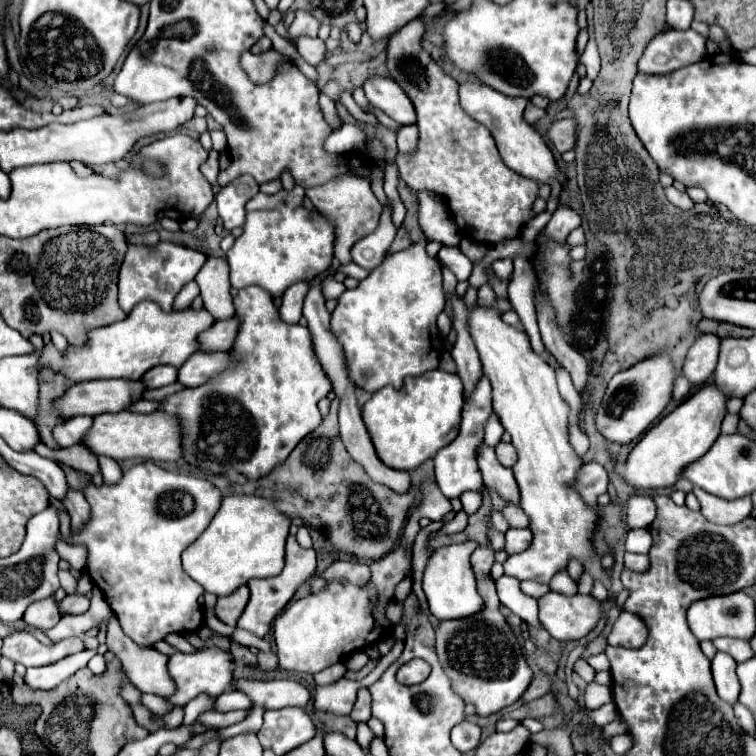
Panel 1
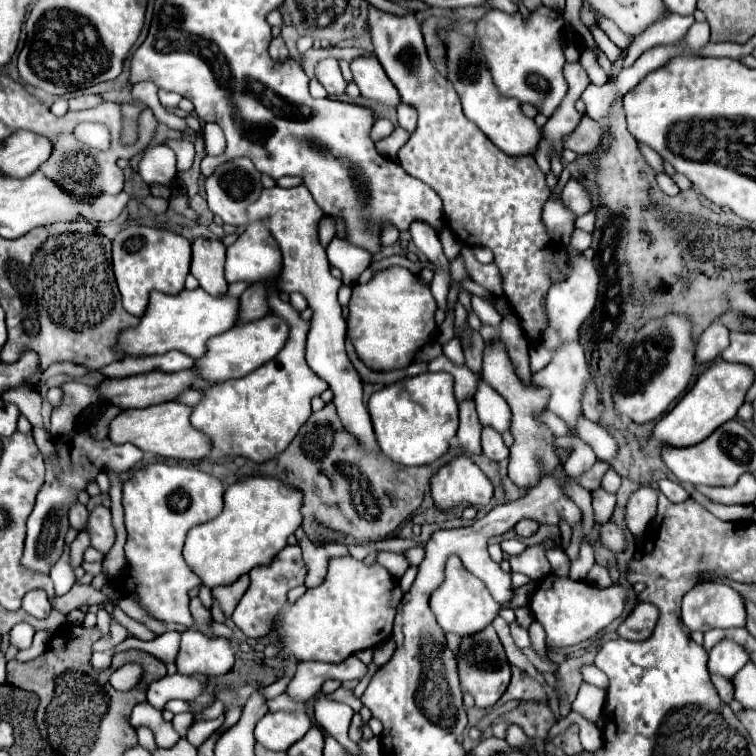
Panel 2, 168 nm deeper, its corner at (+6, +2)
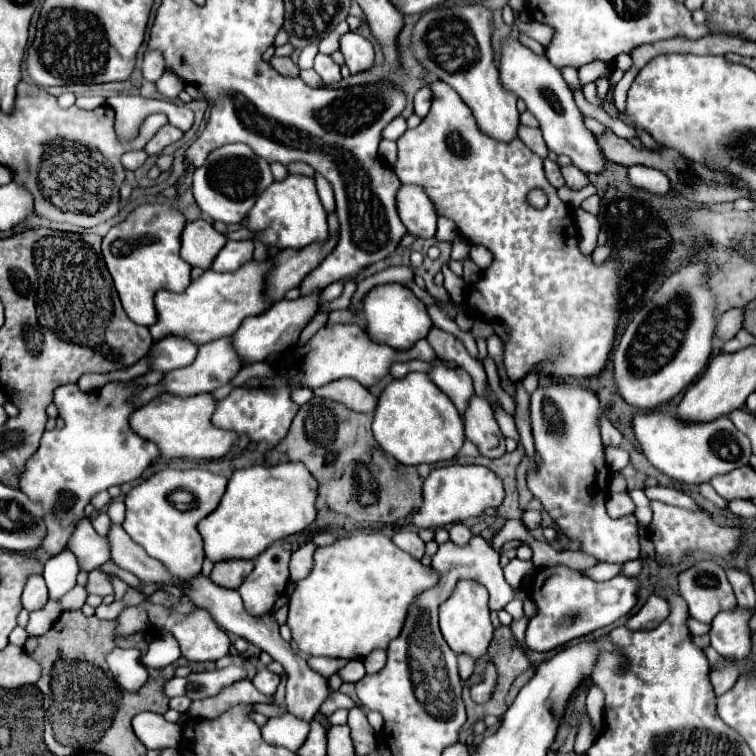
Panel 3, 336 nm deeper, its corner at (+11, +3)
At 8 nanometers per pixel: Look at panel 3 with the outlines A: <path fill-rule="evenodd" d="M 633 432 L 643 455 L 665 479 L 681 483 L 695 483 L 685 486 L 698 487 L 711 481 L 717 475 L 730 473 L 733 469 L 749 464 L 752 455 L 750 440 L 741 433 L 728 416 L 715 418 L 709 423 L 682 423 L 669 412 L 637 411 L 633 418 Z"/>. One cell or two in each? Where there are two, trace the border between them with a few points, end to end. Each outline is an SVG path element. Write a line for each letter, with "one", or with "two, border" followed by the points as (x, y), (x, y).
A: one

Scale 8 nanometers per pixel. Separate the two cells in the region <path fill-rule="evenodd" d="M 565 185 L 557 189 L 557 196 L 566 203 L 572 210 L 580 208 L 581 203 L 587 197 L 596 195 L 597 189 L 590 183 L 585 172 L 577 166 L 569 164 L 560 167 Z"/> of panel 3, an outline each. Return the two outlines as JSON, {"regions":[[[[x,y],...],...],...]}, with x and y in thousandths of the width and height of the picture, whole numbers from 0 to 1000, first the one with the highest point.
{"regions":[[[[753,217],[746,221],[741,221],[741,226],[747,239],[747,245],[753,250],[761,253],[771,250],[774,246],[779,245],[779,237],[774,228],[763,222],[763,220]]],[[[779,241],[779,245],[763,253],[753,250],[753,247],[750,247],[749,245],[741,247],[735,253],[738,257],[737,259],[741,261],[745,269],[749,269],[750,272],[753,272],[758,278],[761,275],[767,275],[769,269],[774,266],[776,261],[780,261],[786,257],[788,258],[790,250],[786,245],[783,245],[783,242]]]]}

